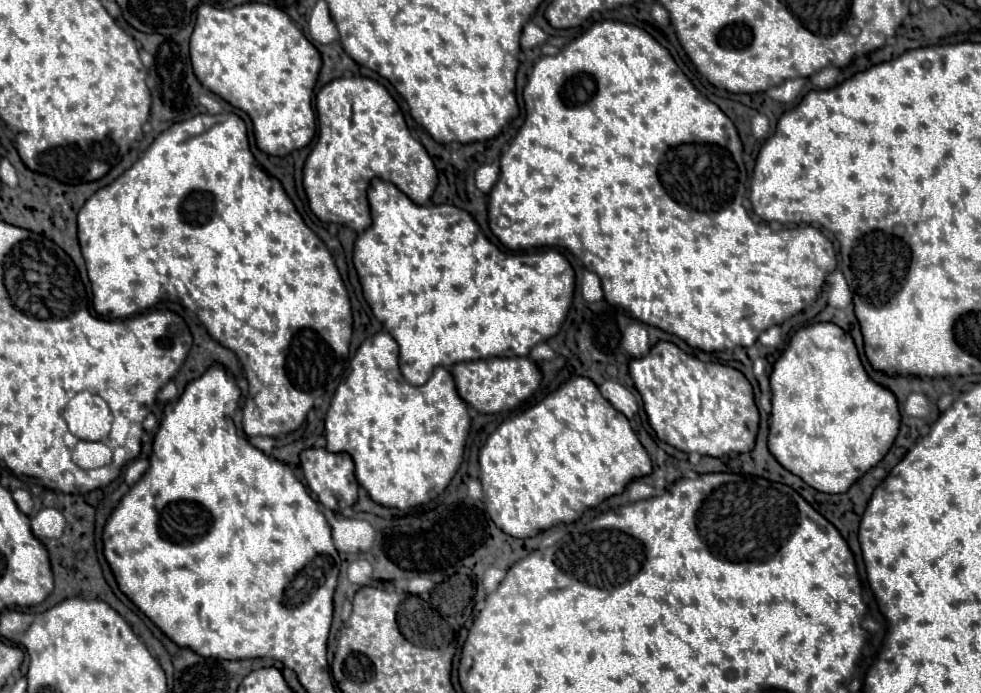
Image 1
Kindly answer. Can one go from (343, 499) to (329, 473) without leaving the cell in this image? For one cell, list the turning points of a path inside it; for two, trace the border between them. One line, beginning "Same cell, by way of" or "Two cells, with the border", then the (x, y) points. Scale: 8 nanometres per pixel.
Same cell, by way of (337, 484)

